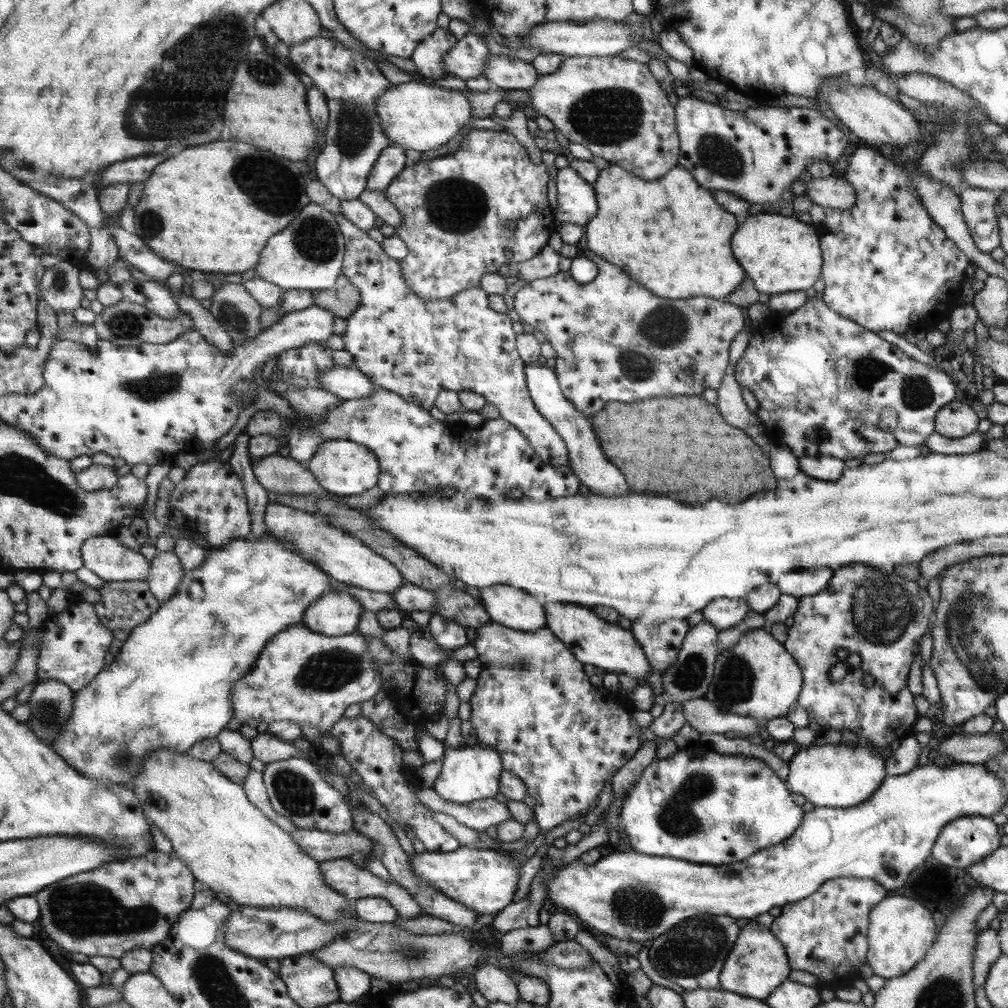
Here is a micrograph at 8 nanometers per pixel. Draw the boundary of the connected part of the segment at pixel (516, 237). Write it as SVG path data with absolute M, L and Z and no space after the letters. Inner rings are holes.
M472 129L464 135L458 149L452 153L439 155L433 159L419 159L411 166L403 167L403 170L391 180L387 189L383 191L385 199L397 208L400 212L400 222L395 231L395 235L405 243L407 254L399 261L400 271L404 277L404 283L408 289L421 301L446 300L460 293L462 290L477 288L480 286L480 278L484 274L493 274L499 271L501 265L511 262L521 262L535 257L547 244L551 232L555 232L555 220L547 198L545 198L545 182L547 182L547 172L545 165L540 162L538 166L531 164L525 148L515 140L514 136L505 131L494 131L485 129ZM505 225L515 225L515 230L507 230Z

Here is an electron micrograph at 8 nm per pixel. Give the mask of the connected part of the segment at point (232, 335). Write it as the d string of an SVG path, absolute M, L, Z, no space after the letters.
M223 282L219 289L214 290L209 300L211 304L208 312L224 328L224 331L234 344L243 344L263 331L260 327L260 315L263 313L263 308L239 283Z

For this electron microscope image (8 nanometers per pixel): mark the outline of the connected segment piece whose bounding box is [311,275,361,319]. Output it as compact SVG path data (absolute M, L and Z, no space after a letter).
M343 275L336 278L331 289L311 291L311 294L313 294L313 303L323 311L329 310L334 318L346 319L361 304L361 294Z

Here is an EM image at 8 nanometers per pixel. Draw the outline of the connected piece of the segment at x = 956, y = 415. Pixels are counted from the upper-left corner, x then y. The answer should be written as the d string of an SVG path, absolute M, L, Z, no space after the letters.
M948 402L936 412L936 431L945 438L963 438L976 430L978 420L968 405Z

